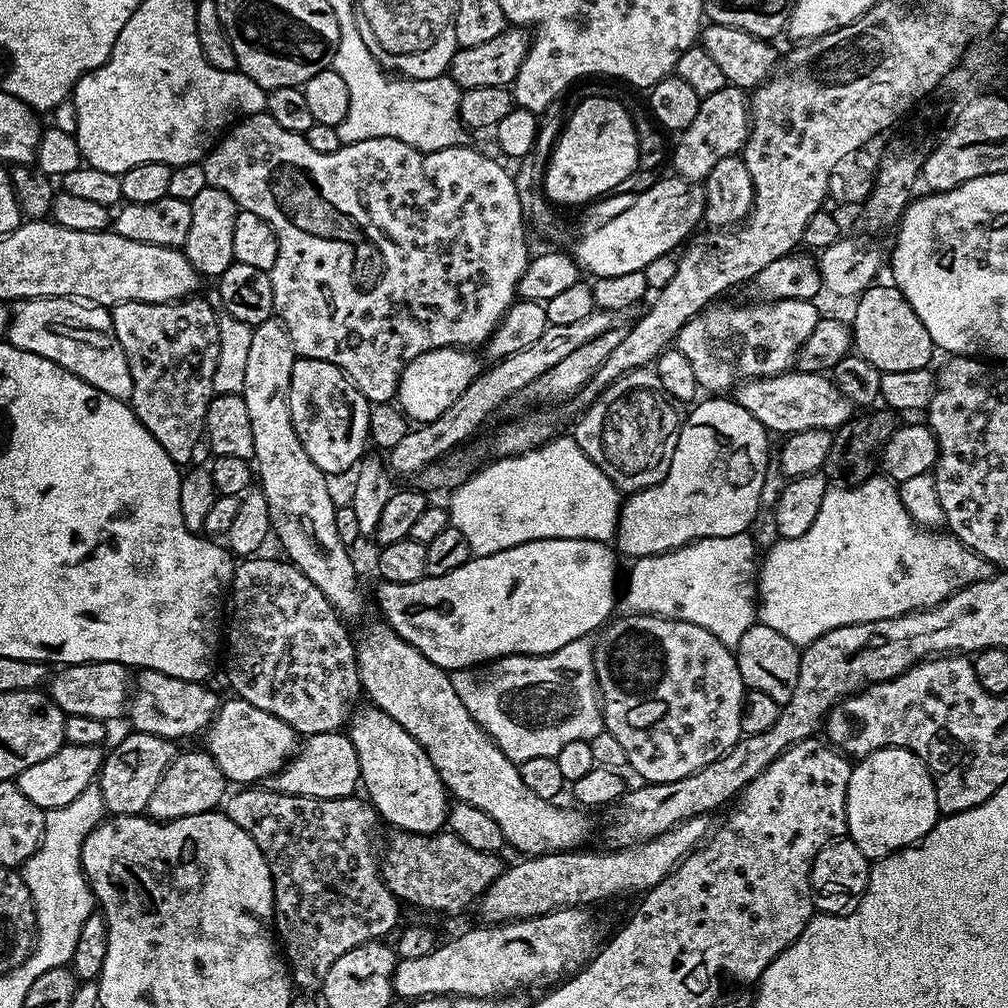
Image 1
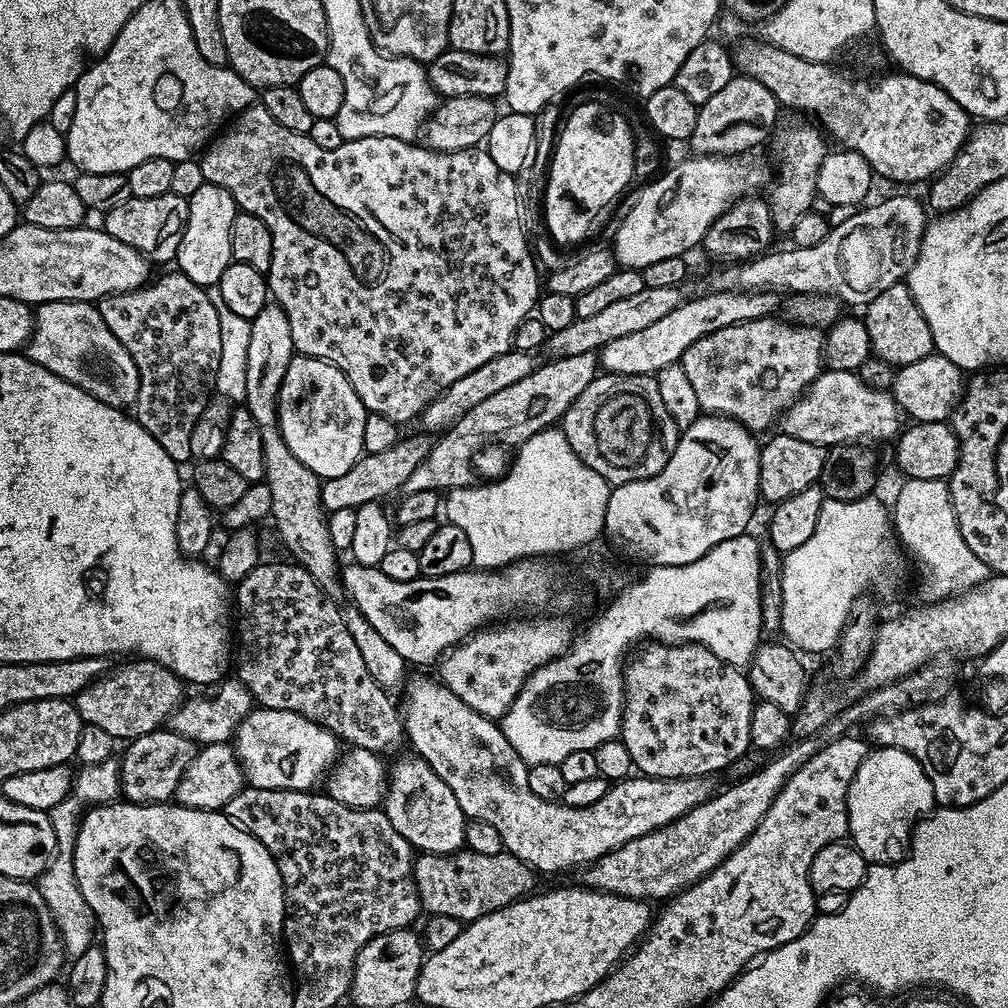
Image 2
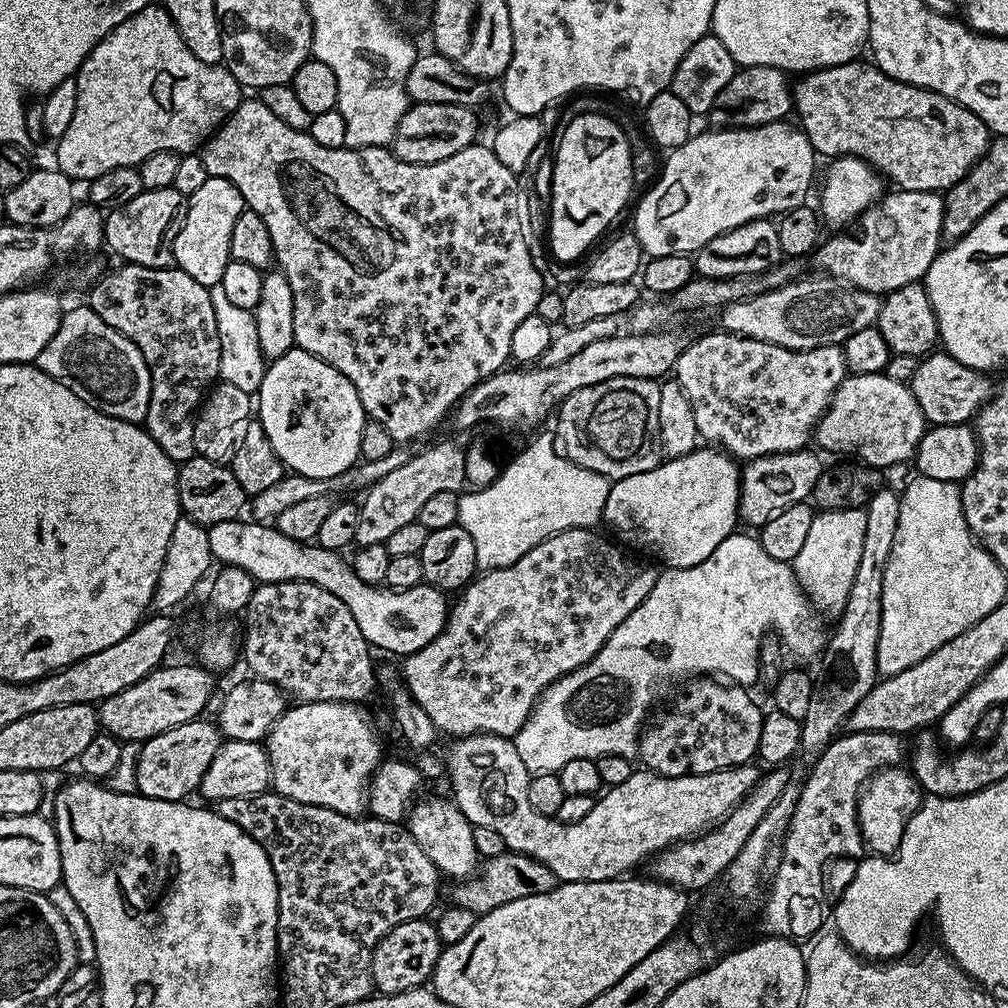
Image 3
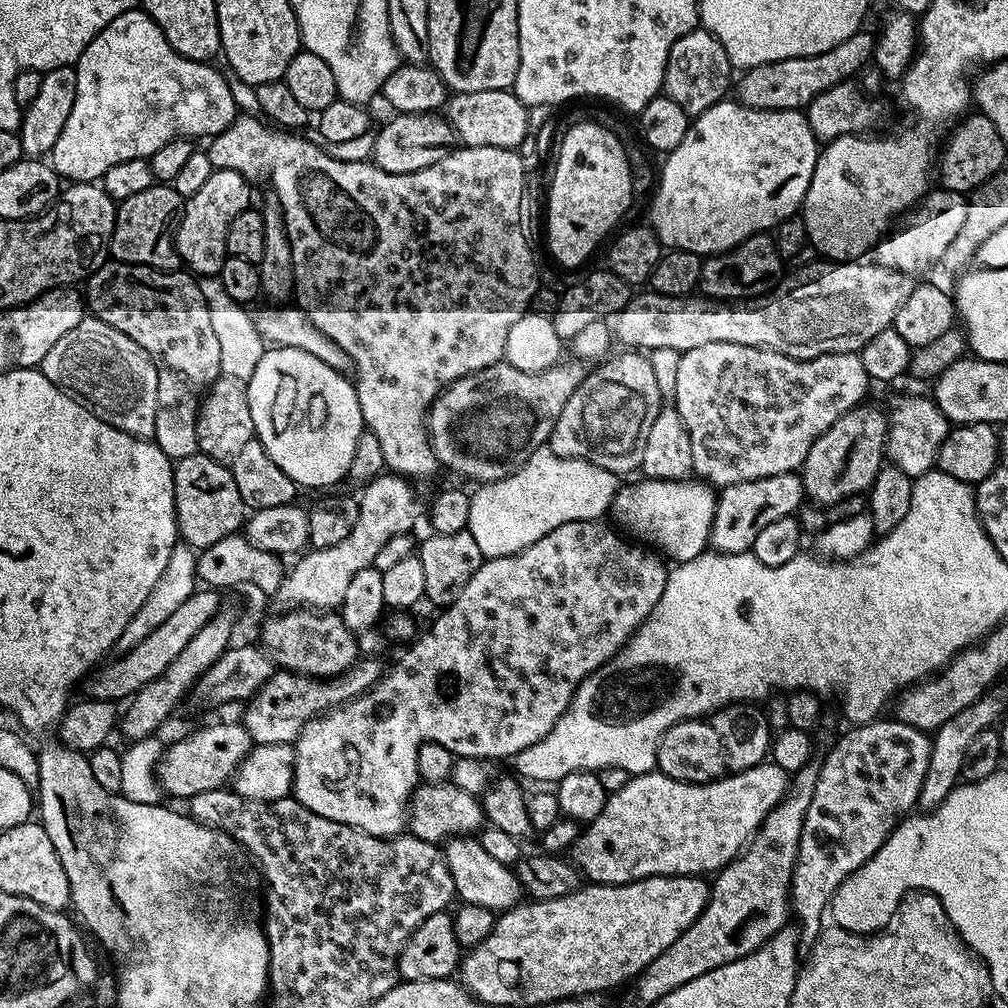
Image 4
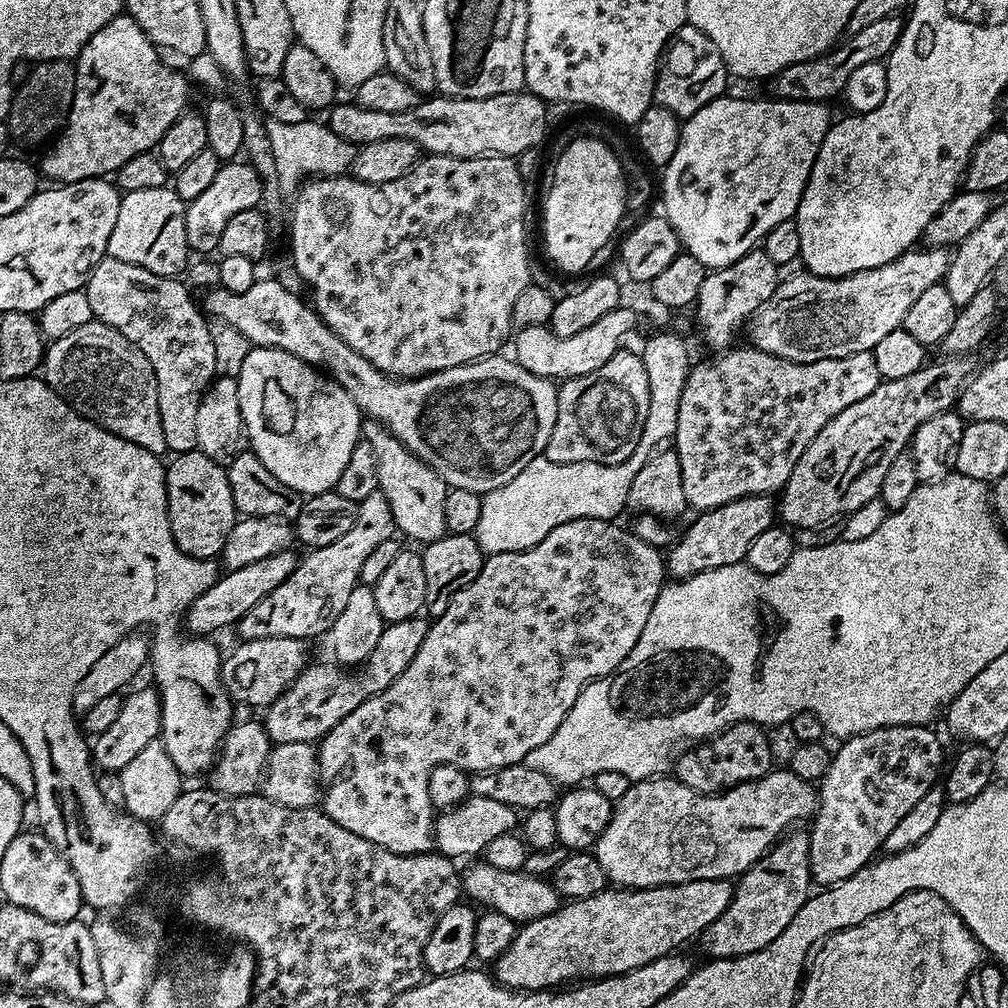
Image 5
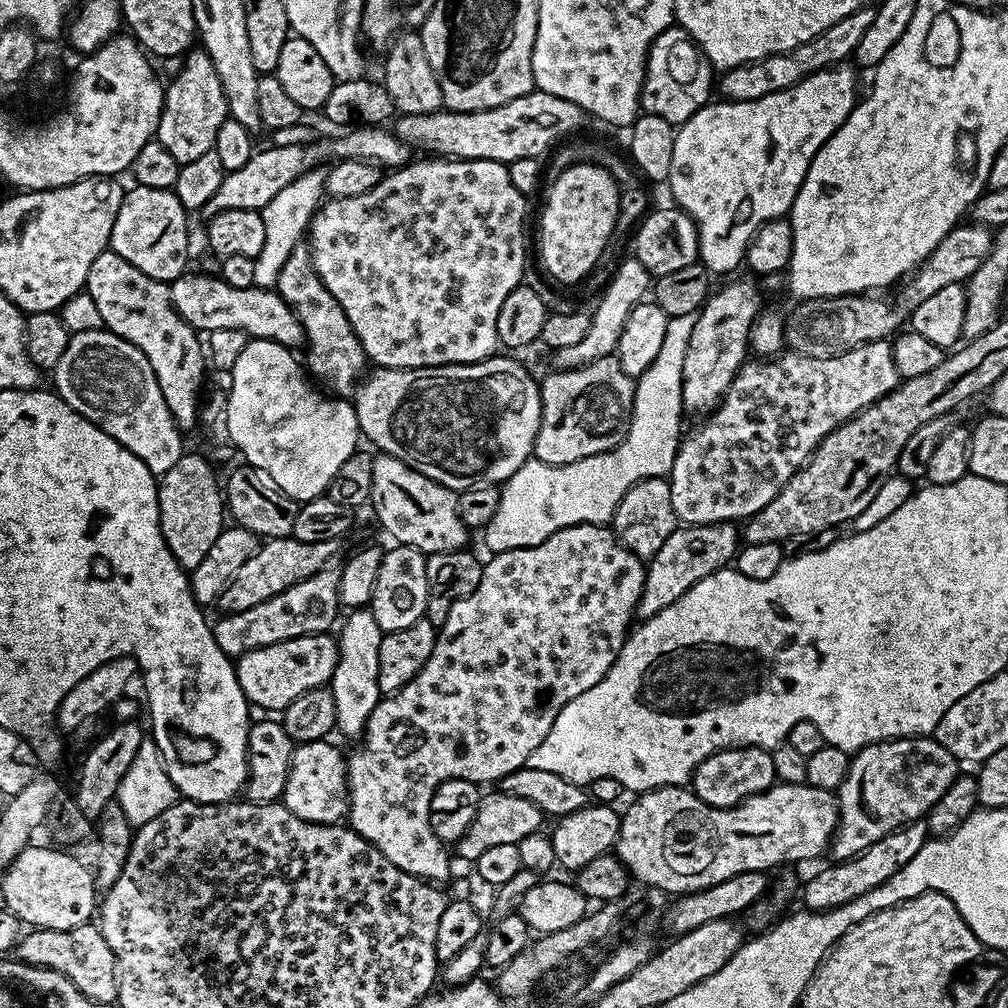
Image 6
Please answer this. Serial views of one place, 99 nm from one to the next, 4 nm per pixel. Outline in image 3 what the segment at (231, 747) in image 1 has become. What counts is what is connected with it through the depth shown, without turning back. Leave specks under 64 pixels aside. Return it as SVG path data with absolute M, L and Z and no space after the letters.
M296 702L285 707L278 722L269 730L266 737L268 761L272 771L271 787L279 796L298 802L338 810L338 814L358 816L365 811L368 781L377 766L382 763L380 740L372 729L370 721L364 717L363 707L342 702Z

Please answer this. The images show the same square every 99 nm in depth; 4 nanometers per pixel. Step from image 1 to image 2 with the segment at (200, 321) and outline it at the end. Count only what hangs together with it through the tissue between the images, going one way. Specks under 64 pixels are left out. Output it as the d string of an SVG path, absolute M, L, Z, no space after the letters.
M179 270L171 271L141 288L103 296L98 307L114 338L126 346L134 366L138 366L140 385L134 418L177 465L184 466L192 460L190 434L194 422L214 396L221 331L218 310L205 289L190 282Z

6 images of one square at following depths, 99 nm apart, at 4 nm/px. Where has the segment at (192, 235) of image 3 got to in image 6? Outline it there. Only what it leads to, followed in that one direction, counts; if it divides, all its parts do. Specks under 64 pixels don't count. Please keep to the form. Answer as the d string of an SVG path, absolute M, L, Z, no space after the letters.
M356 126L351 130L344 130L341 136L333 140L316 138L309 144L268 146L261 150L253 151L250 162L233 172L225 172L222 186L218 186L214 198L206 202L202 209L205 217L218 214L222 210L254 210L260 212L278 194L280 190L290 185L295 179L301 178L312 168L327 165L338 160L365 160L384 170L403 168L413 159L413 149L409 148L405 140L400 140L395 131L384 126Z

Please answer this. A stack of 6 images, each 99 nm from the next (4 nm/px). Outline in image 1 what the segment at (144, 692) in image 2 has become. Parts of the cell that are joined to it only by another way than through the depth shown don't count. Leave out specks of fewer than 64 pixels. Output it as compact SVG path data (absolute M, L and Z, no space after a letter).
M118 662L66 664L51 673L46 684L46 694L63 710L65 716L113 722L125 715L130 703L130 669L128 665Z

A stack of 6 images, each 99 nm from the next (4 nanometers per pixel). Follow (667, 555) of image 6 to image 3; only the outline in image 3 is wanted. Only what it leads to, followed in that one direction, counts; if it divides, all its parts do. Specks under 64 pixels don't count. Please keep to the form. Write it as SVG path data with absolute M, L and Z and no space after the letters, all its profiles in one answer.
M815 451L779 452L759 456L757 460L745 463L740 473L739 519L748 524L763 526L774 518L777 512L792 504L803 504L811 497L818 478L826 471L825 465L815 456Z

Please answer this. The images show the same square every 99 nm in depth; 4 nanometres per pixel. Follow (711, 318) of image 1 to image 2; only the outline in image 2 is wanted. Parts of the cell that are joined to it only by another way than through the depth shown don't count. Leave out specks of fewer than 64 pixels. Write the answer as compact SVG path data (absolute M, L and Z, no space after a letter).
M764 316L760 320L747 320L734 326L726 326L722 330L714 330L714 334L706 334L706 338L698 338L690 350L686 350L683 366L686 378L694 385L694 394L698 394L698 406L701 413L713 416L728 416L737 420L753 434L767 433L768 427L775 425L784 411L799 400L808 387L815 382L824 362L825 333L818 328L805 324L793 324L787 319L776 320L772 316Z

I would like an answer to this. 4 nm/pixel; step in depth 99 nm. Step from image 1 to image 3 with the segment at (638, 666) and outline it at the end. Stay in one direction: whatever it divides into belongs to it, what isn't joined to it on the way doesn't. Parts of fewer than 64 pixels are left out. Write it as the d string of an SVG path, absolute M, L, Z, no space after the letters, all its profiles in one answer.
M692 678L683 685L683 688L684 692L677 691L671 697L672 712L662 713L653 724L651 721L641 731L638 745L638 760L644 763L641 765L647 771L657 772L659 776L693 776L749 763L758 750L758 737L762 734L764 712L762 708L754 706L747 687L721 682L716 678Z

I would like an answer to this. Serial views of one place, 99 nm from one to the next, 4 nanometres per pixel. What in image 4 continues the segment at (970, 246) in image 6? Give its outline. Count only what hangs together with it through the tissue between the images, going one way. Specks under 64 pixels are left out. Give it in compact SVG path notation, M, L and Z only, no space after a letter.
M820 258L817 261L817 264L802 265L797 272L792 272L789 276L787 273L771 292L766 292L764 295L757 296L751 300L725 302L723 300L711 299L703 294L667 296L666 294L658 294L651 290L645 290L641 296L640 293L633 295L632 301L622 310L618 310L618 314L609 316L606 323L612 332L613 341L617 345L624 344L620 346L628 350L647 350L649 353L654 350L674 350L675 352L682 353L686 350L695 350L698 346L706 346L709 342L734 342L742 346L769 348L778 354L786 354L795 360L813 360L826 354L842 354L843 352L859 353L860 348L866 346L866 342L870 342L870 338L874 338L874 334L882 334L882 330L892 327L892 319L894 318L894 314L898 314L898 306L902 306L902 302L906 302L906 298L912 293L914 287L913 277L898 270L890 270L875 262L869 262L869 264L860 264L864 262L833 262L827 258Z

